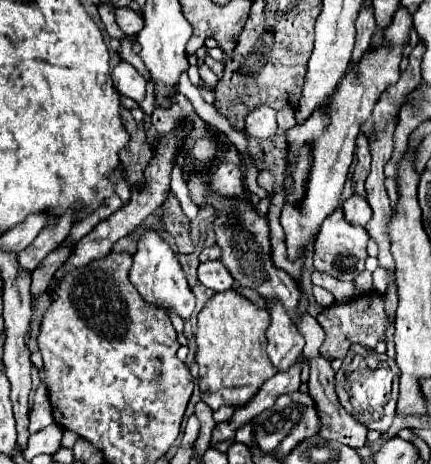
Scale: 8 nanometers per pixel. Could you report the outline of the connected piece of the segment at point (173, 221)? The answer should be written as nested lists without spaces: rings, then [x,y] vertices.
[[[169,192],[167,200],[163,202],[161,208],[163,208],[161,224],[175,238],[179,252],[183,252],[183,254],[193,252],[193,244],[191,244],[191,238],[189,238],[189,218],[183,214],[181,204],[175,198],[173,192]]]

